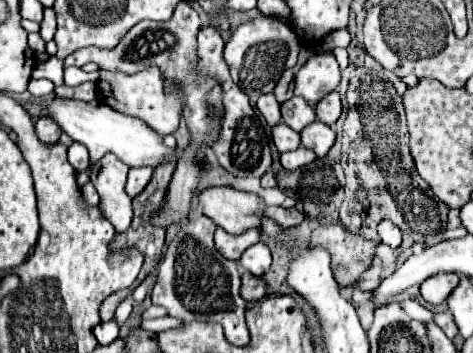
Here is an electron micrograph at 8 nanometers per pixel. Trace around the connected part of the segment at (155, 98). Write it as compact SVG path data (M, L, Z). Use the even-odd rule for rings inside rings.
M155 66L151 70L145 70L143 74L119 74L119 72L105 72L100 70L98 80L98 89L101 94L112 94L106 98L106 103L125 114L133 114L133 106L141 108L141 116L147 124L151 124L151 128L155 128L159 134L171 134L175 132L177 126L177 118L175 112L181 116L181 96L173 90L173 92L165 92L163 88L163 76L159 74L159 70L155 70Z

